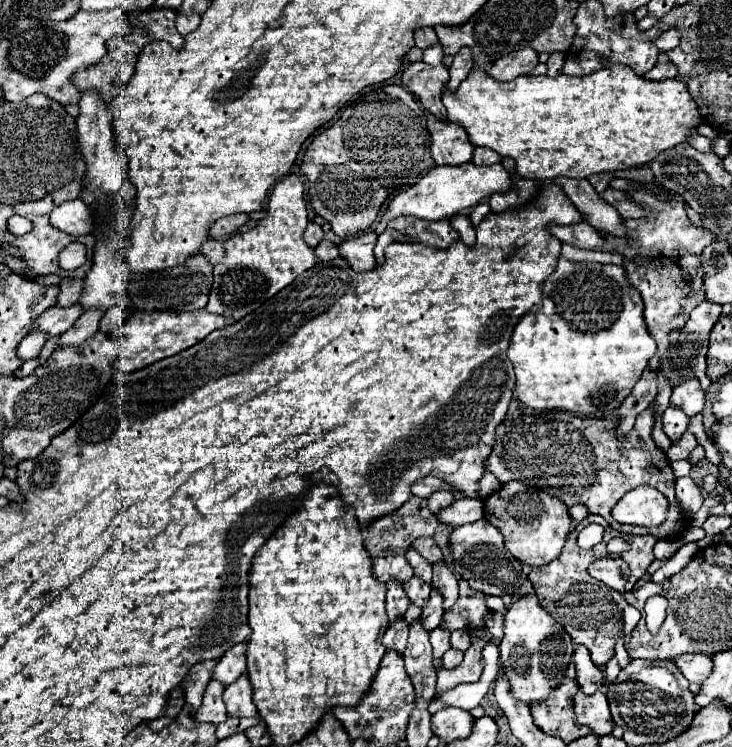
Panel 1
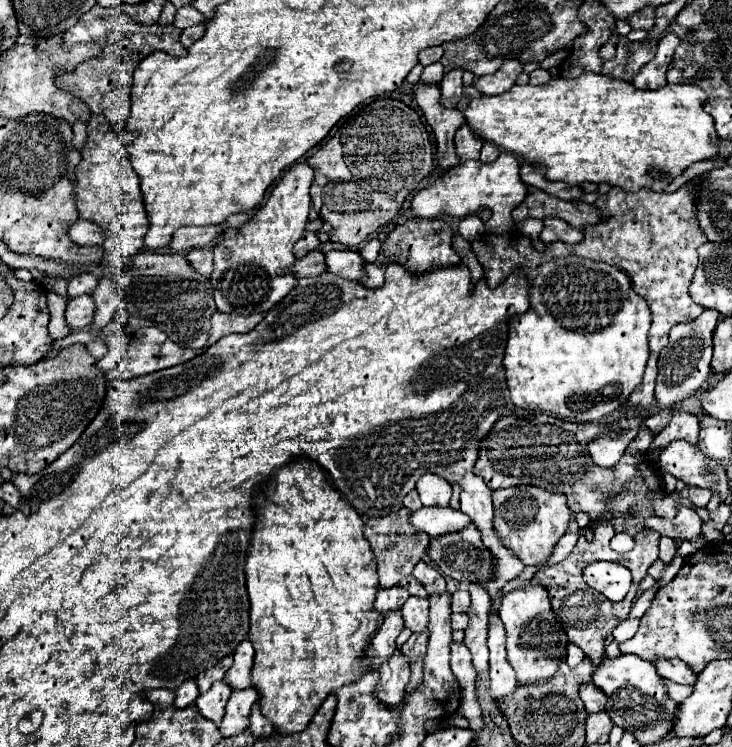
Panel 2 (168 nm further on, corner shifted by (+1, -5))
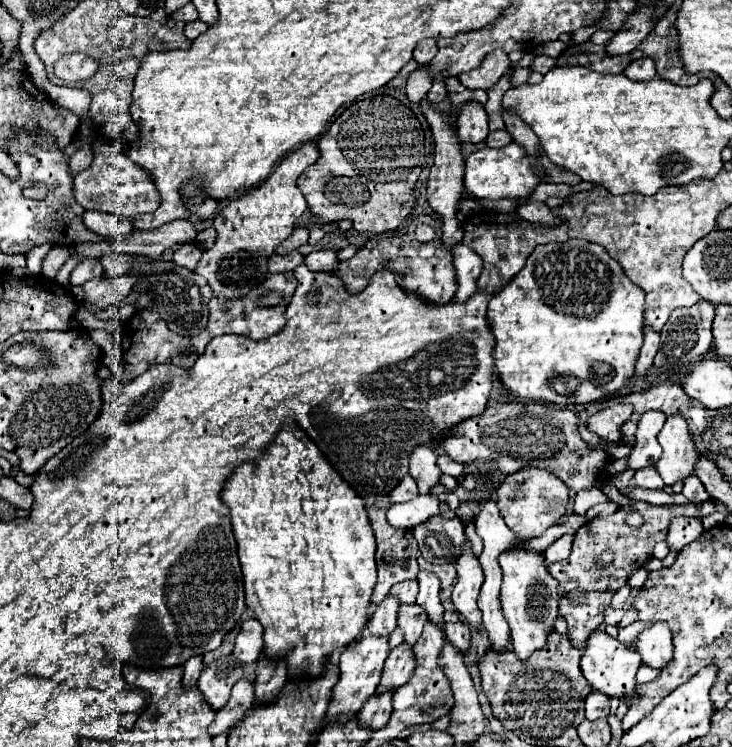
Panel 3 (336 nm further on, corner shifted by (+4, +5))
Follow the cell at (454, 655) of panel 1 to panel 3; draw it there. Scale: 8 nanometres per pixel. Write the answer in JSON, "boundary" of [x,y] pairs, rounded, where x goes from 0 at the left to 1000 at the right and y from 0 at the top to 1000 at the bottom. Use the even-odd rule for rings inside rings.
{"boundary":[[[622,833],[622,835],[608,835],[608,851],[611,857],[624,865],[624,870],[630,870],[630,876],[635,876],[635,870],[641,867],[641,838],[635,833]]]}

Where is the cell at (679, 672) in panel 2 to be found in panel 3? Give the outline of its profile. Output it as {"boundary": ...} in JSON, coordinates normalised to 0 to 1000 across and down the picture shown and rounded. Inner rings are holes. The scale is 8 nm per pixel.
{"boundary":[[[898,833],[889,841],[878,843],[878,849],[873,849],[867,859],[867,870],[876,876],[878,889],[900,897],[919,884],[917,846],[906,835],[908,833]]]}

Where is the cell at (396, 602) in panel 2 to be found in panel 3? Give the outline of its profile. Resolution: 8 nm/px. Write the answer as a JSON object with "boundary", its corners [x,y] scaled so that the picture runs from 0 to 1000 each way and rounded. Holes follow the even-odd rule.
{"boundary":[[[534,795],[526,798],[526,803],[512,814],[507,833],[504,833],[504,846],[515,851],[531,851],[537,841],[542,838],[542,814],[545,806]]]}

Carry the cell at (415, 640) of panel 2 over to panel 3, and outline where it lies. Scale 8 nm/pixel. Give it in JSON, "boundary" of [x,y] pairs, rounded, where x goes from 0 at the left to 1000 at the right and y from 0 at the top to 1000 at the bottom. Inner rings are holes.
{"boundary":[[[542,865],[534,870],[526,894],[523,894],[523,905],[520,913],[515,918],[515,926],[526,926],[526,924],[540,924],[545,918],[551,918],[561,902],[564,902],[564,865]]]}

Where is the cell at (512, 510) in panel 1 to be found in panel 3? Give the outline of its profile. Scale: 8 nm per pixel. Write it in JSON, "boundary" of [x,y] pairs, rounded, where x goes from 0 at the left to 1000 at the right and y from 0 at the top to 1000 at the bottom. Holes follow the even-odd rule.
{"boundary":[[[731,627],[709,629],[706,635],[695,635],[690,645],[684,645],[684,651],[679,653],[679,677],[684,683],[684,691],[709,723],[734,720],[747,707],[758,704],[764,693],[775,685],[775,672],[777,653],[769,651],[769,645],[761,637],[750,635],[747,629]]]}

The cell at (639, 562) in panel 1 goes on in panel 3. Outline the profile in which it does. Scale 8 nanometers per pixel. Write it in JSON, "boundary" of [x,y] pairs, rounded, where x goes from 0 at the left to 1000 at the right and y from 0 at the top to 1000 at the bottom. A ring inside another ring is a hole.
{"boundary":[[[867,672],[865,677],[851,677],[846,685],[840,685],[832,693],[810,693],[799,701],[791,715],[786,715],[780,744],[769,752],[750,755],[750,768],[764,779],[764,822],[775,833],[775,851],[786,867],[796,867],[802,854],[816,843],[816,838],[824,833],[827,814],[835,811],[837,795],[857,779],[857,774],[878,758],[892,744],[892,731],[903,723],[908,723],[914,699],[919,691],[952,691],[952,677],[889,677],[884,672]],[[862,685],[873,685],[878,691],[878,701],[873,707],[865,707],[854,699],[854,691]],[[810,704],[810,710],[805,710]],[[796,712],[796,715],[794,715]],[[824,739],[837,739],[837,752],[824,758],[818,755],[818,744]]]}

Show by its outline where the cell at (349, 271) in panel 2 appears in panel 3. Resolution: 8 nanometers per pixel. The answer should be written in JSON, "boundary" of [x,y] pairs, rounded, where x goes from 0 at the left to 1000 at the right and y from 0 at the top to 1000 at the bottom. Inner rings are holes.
{"boundary":[[[433,335],[433,337],[425,337],[417,345],[417,353],[422,356],[422,361],[430,361],[430,364],[458,364],[460,356],[463,356],[460,335]]]}

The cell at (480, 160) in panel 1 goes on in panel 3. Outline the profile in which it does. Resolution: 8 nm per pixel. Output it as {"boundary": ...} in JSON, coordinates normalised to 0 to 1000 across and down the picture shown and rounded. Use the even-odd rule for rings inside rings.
{"boundary":[[[693,174],[668,177],[668,182],[665,182],[665,187],[663,187],[663,193],[665,193],[668,198],[687,198],[687,195],[695,193],[695,190],[698,190],[698,182],[695,182]]]}

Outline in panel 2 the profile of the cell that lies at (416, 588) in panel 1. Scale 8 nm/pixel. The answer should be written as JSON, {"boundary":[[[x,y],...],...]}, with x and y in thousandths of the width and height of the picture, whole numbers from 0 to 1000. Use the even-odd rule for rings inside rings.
{"boundary":[[[566,798],[549,814],[552,838],[563,846],[579,846],[585,838],[585,803],[568,803]]]}

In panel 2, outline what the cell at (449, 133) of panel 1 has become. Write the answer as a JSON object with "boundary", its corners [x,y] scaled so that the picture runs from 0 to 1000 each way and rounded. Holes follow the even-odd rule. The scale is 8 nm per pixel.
{"boundary":[[[634,166],[626,177],[623,177],[623,206],[631,217],[637,214],[653,214],[656,209],[656,198],[658,198],[661,187],[653,185],[639,166]]]}

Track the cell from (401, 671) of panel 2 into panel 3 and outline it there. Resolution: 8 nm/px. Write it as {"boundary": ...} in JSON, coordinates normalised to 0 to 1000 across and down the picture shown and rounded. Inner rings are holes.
{"boundary":[[[529,924],[526,929],[510,929],[499,940],[496,950],[490,953],[493,972],[510,975],[510,977],[523,975],[534,959],[534,932],[537,932],[534,924]]]}

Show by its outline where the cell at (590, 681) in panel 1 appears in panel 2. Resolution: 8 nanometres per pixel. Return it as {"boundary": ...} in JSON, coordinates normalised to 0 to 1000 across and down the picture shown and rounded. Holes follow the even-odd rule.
{"boundary":[[[809,913],[806,916],[798,916],[798,921],[792,921],[792,934],[795,934],[803,956],[822,953],[825,945],[828,945],[828,937],[831,937],[825,932],[825,926],[820,926]]]}

